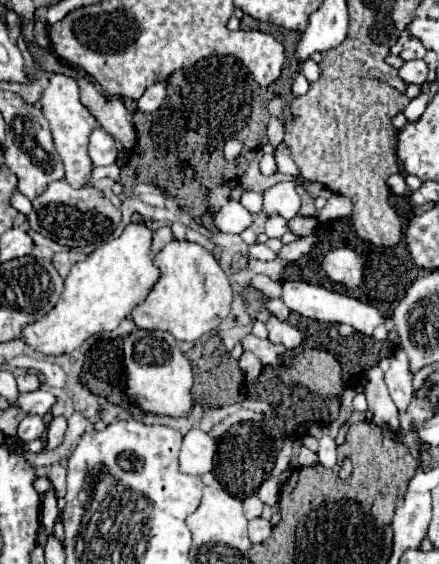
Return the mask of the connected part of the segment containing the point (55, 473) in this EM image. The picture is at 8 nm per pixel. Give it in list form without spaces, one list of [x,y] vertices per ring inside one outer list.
[[[48,465],[48,467],[38,467],[36,473],[40,477],[48,477],[52,481],[52,485],[56,487],[56,491],[58,491],[58,510],[62,513],[66,505],[66,467],[64,465]]]

